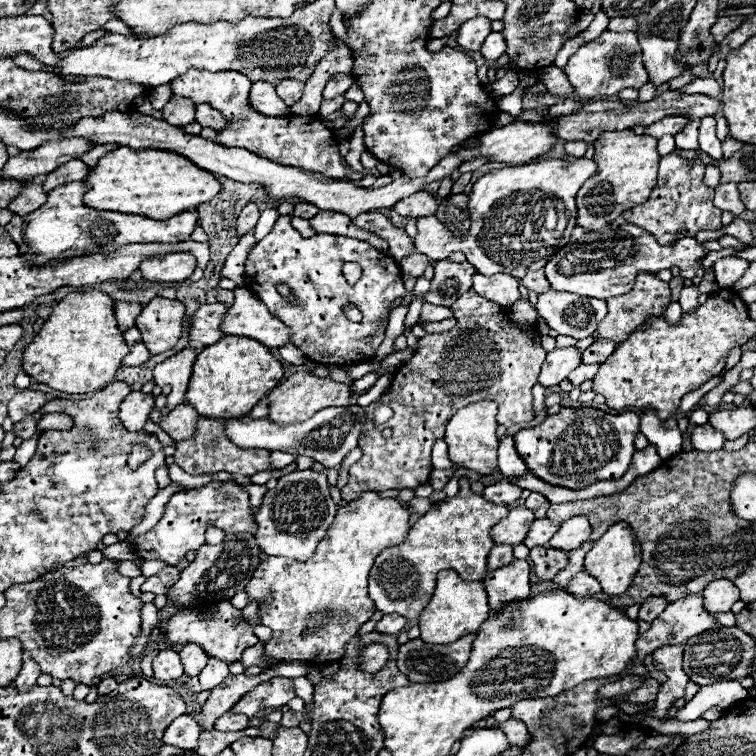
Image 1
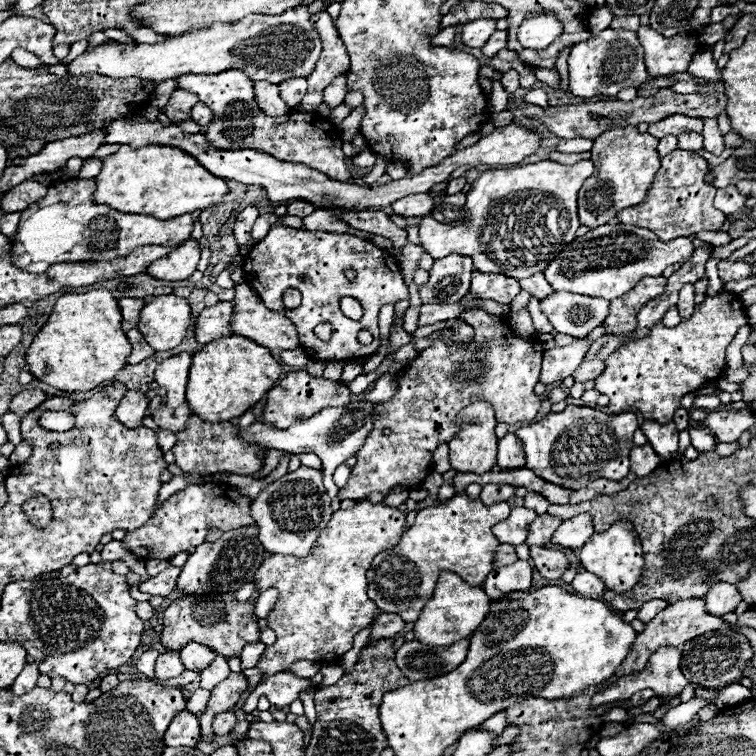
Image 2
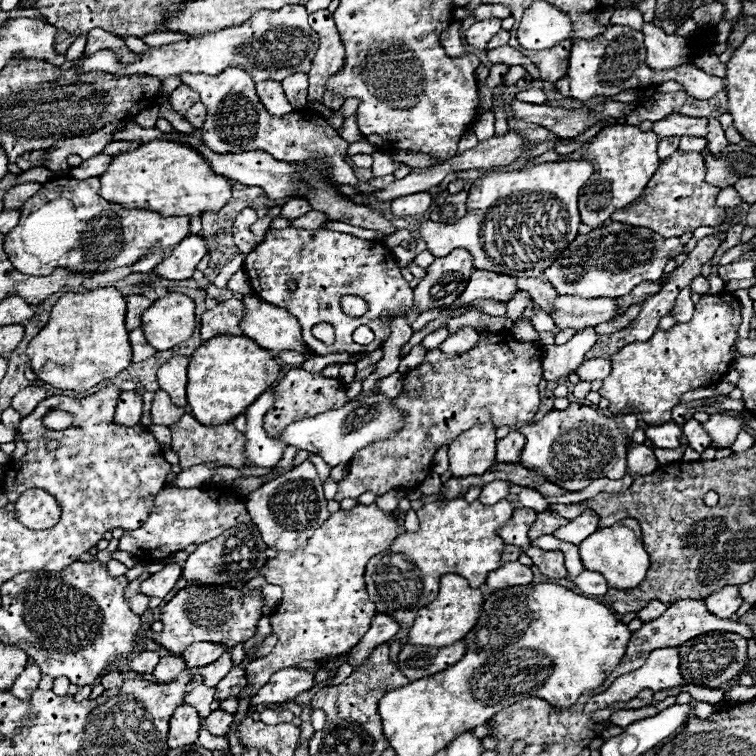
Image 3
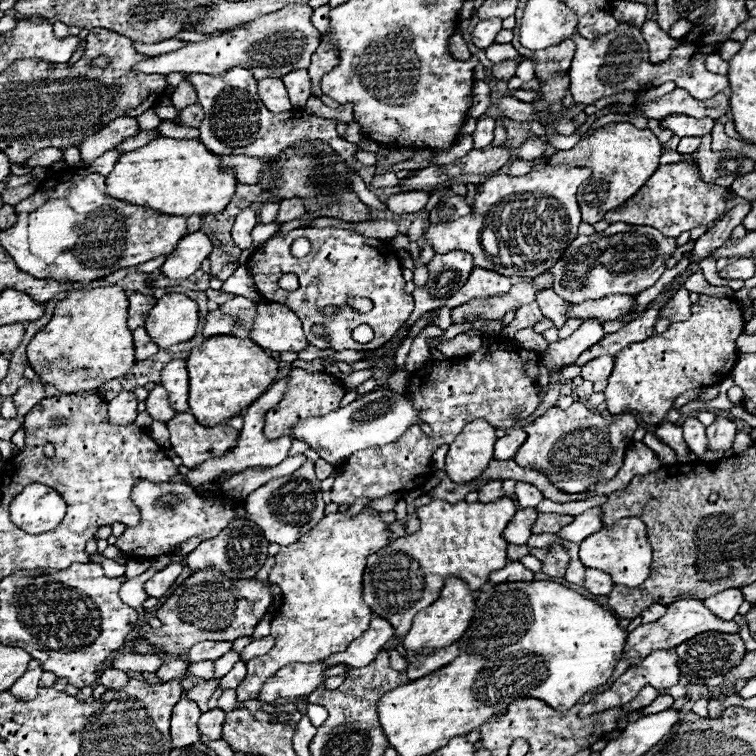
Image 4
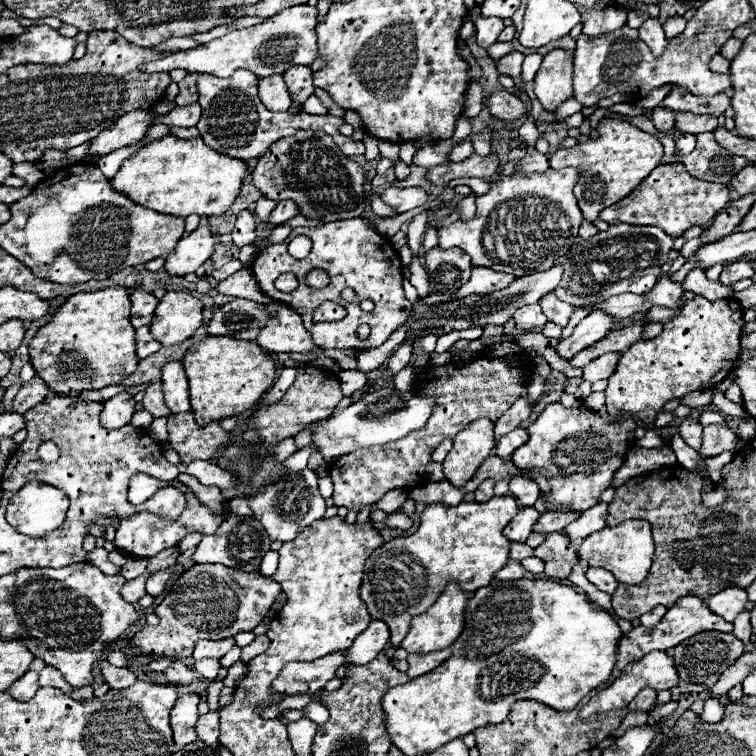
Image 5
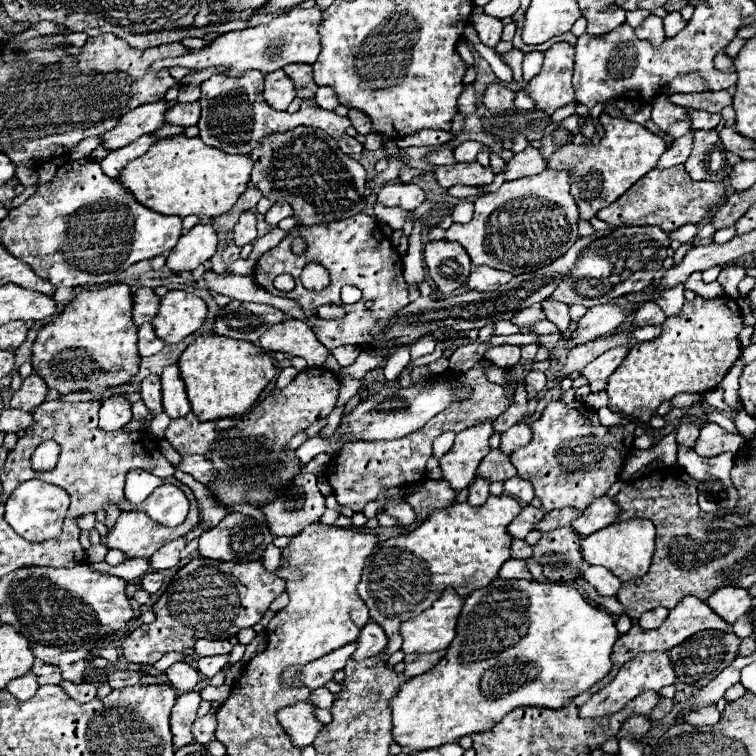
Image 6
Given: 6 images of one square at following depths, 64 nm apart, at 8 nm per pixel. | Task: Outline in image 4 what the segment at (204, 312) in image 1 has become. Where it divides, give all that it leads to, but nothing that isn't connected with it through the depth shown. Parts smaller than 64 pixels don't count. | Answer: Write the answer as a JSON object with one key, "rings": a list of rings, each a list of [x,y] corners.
{"rings":[[[234,296],[220,308],[212,310],[204,322],[204,336],[228,334],[236,338],[248,338],[256,320],[256,304],[244,296]]]}

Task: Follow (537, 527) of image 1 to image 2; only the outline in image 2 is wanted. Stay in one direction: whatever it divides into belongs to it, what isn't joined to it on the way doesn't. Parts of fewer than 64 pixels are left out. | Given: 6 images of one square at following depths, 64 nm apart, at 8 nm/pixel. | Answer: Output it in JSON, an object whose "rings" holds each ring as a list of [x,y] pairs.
{"rings":[[[550,514],[536,516],[536,520],[530,524],[530,532],[528,532],[526,544],[528,544],[528,546],[544,544],[546,540],[552,538],[552,534],[556,532],[556,528],[558,528],[562,522],[564,522],[564,520],[560,520],[558,516],[550,516]]]}

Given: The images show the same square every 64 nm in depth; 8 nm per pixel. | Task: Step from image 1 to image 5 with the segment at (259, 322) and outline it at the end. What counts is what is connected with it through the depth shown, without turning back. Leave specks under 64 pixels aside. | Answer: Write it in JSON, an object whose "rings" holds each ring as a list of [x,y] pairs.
{"rings":[[[282,306],[276,310],[276,320],[270,320],[260,336],[258,336],[258,346],[262,346],[268,352],[298,352],[298,354],[310,354],[314,352],[316,356],[310,360],[310,364],[319,368],[330,370],[334,364],[337,364],[332,358],[324,356],[324,350],[318,348],[312,342],[310,332],[304,328],[300,314],[294,310]]]}

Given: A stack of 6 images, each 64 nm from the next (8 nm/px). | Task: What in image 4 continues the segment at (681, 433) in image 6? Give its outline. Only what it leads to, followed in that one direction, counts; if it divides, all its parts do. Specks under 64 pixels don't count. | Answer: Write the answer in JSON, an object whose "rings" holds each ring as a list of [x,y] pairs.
{"rings":[[[686,418],[684,424],[684,440],[688,444],[688,448],[694,454],[704,454],[706,452],[706,440],[704,440],[704,426],[698,418]]]}

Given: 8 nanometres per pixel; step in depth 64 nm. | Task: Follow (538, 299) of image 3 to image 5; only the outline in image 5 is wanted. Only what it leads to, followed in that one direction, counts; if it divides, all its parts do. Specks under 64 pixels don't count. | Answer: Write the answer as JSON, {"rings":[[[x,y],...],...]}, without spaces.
{"rings":[[[548,294],[540,300],[540,306],[542,306],[542,312],[546,314],[548,322],[554,322],[558,324],[560,328],[564,328],[572,316],[572,310],[574,306],[572,304],[566,304],[562,300],[558,300],[554,294]]]}

